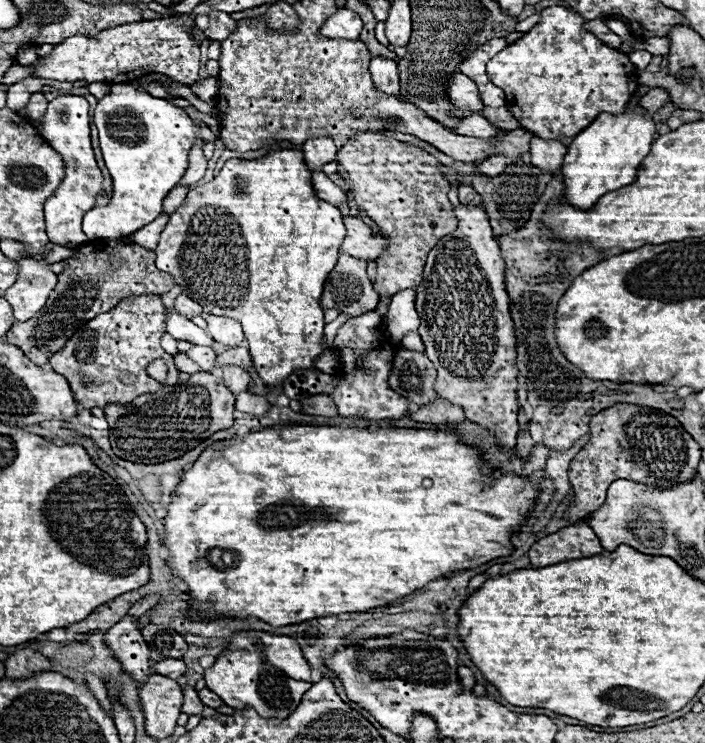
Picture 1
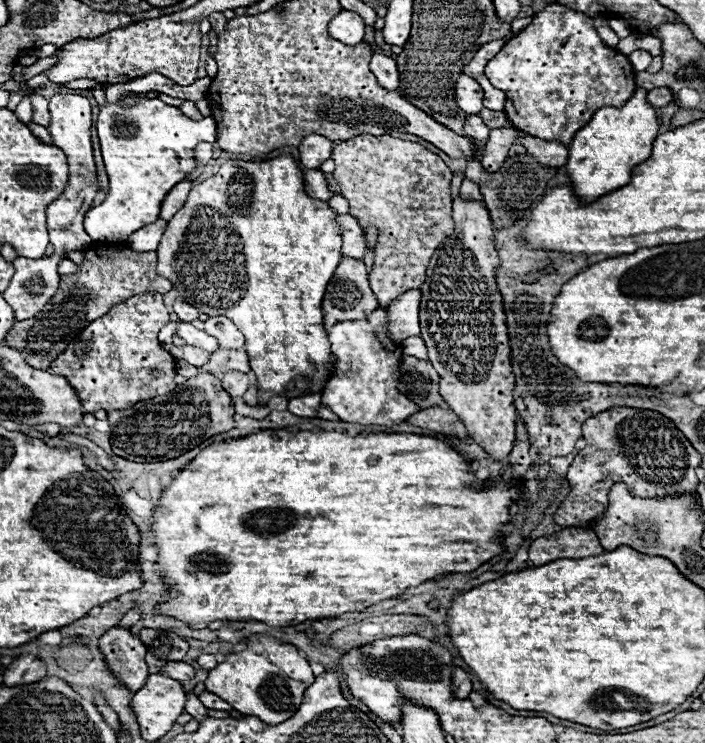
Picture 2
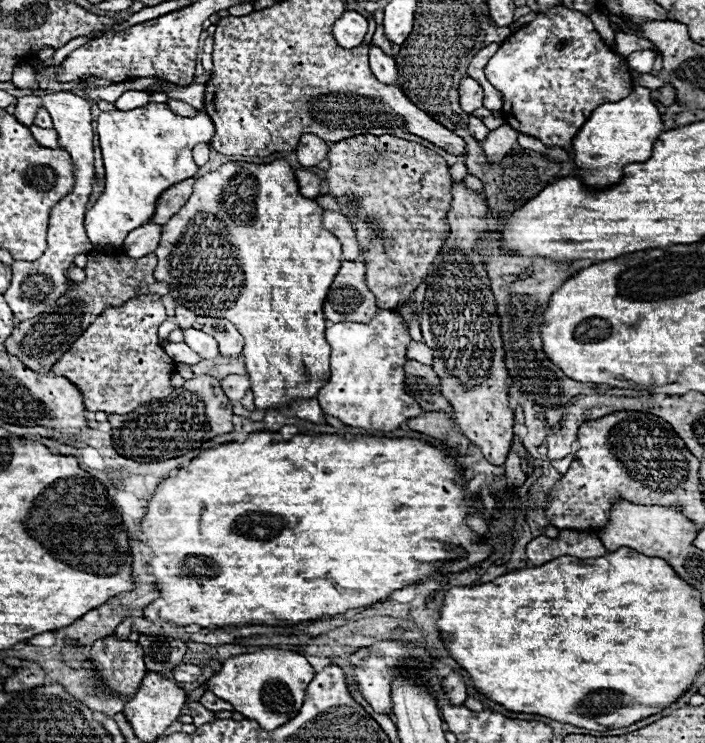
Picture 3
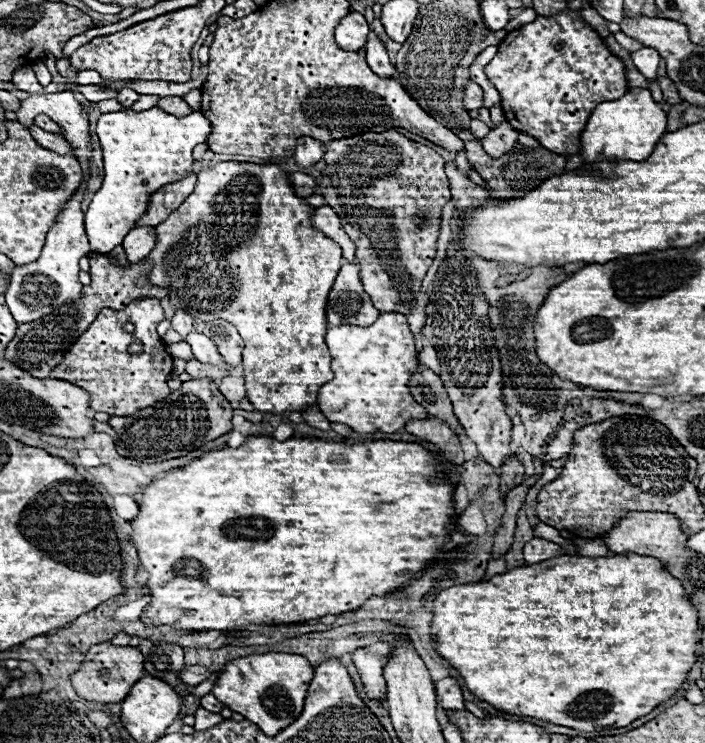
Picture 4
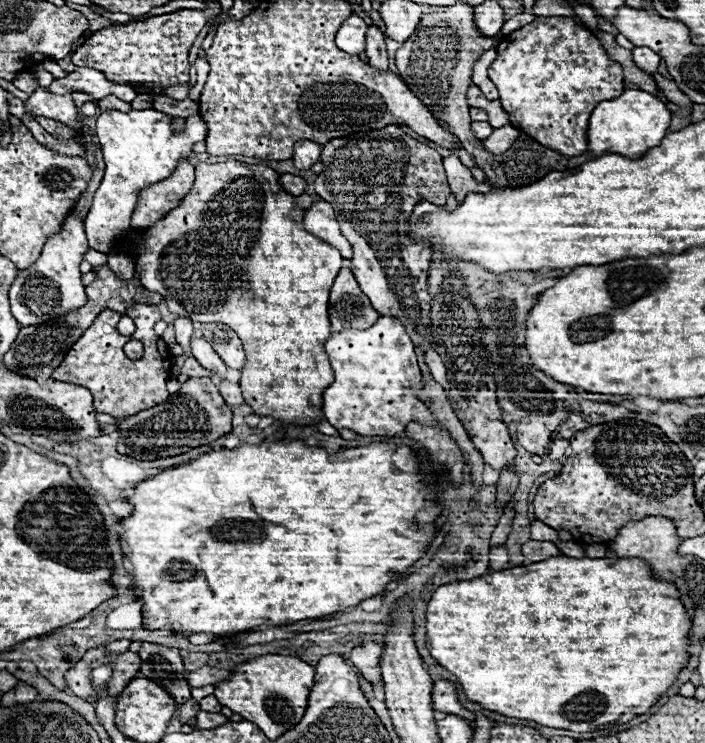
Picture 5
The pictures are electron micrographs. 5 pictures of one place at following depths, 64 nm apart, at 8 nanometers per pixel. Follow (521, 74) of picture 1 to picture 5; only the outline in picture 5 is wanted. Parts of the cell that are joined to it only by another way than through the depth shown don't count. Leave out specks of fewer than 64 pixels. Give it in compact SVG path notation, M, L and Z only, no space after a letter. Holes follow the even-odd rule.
M536 16L534 22L508 34L498 44L498 56L488 68L490 80L500 92L502 108L508 112L514 128L526 132L536 142L562 152L564 156L580 156L586 152L586 130L592 108L602 100L618 98L624 92L622 66L612 60L598 38L574 18L566 16Z

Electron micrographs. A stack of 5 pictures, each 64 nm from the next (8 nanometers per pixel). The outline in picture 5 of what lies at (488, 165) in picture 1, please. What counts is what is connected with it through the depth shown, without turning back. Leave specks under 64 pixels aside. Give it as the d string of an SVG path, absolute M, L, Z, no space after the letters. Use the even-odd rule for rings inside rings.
M506 124L504 128L496 128L486 140L482 140L482 144L484 144L484 148L488 152L502 154L502 152L506 152L516 142L518 136L520 136L520 132L516 128L512 128L510 124Z

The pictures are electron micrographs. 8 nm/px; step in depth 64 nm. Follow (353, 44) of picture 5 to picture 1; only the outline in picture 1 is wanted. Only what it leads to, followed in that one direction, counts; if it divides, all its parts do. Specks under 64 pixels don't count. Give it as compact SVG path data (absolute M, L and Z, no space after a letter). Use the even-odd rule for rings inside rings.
M340 8L330 18L326 18L320 26L322 38L348 38L356 40L362 32L362 20L356 12L348 8Z

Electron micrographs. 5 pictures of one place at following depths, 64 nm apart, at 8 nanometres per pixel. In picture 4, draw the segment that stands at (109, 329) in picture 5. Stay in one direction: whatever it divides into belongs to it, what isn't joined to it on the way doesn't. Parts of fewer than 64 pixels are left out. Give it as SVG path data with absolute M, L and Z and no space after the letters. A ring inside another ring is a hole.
M140 298L130 302L124 310L112 310L112 308L104 308L98 318L94 320L94 324L90 324L90 328L78 338L78 342L68 350L68 354L64 356L64 360L52 368L52 378L62 378L68 380L80 388L84 388L90 396L90 408L96 412L106 412L110 416L132 416L134 412L138 412L140 408L146 408L158 400L164 400L172 390L166 386L168 376L172 374L172 356L164 350L164 342L160 340L160 336L156 334L156 326L164 320L164 310L160 306L158 298ZM132 322L134 324L134 332L126 332L124 324ZM138 340L142 342L142 352L140 354L130 354L128 346Z

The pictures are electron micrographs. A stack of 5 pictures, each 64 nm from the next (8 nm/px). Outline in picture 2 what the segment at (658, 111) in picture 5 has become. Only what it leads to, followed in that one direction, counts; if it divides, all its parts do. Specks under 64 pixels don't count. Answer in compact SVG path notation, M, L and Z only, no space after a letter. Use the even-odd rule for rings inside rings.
M636 88L632 98L622 108L600 108L592 120L578 130L568 146L566 172L570 186L582 204L590 204L590 200L598 200L598 196L630 182L632 168L650 158L652 142L658 136L658 126L656 110L646 104L646 90Z

